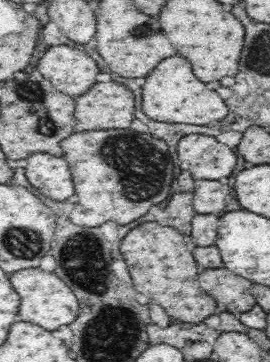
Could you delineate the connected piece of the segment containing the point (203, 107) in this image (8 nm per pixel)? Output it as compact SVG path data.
M171 56L163 60L157 68L153 68L143 86L143 112L153 120L171 124L177 122L205 126L213 120L225 118L228 113L225 102L217 96L217 92L209 90L207 84L197 80L191 70L191 64L181 56Z

